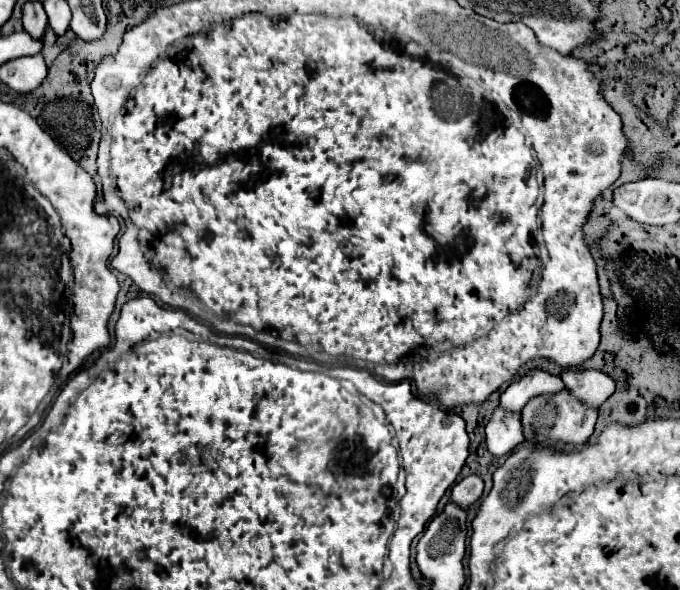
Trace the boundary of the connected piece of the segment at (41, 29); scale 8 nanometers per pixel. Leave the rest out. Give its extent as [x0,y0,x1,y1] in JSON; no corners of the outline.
[22,1,48,41]

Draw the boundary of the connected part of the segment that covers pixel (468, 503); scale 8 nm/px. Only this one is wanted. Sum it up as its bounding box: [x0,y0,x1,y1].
[450,475,484,509]

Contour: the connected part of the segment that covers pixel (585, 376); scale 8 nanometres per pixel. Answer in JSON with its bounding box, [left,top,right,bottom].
[560,369,616,409]

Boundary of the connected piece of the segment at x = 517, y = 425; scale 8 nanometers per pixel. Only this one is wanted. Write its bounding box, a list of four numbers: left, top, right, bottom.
[486,407,522,457]

